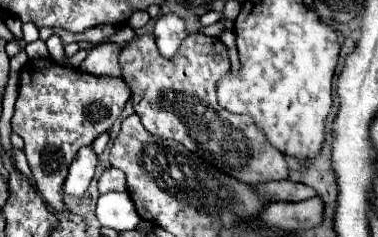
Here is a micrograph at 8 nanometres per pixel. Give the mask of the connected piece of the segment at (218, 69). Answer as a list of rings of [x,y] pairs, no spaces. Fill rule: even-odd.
[[[191,33],[173,59],[163,59],[153,35],[137,35],[121,47],[119,65],[121,77],[131,89],[133,109],[149,133],[175,139],[223,173],[233,169],[235,179],[241,183],[259,185],[287,179],[283,153],[267,143],[251,115],[235,115],[217,103],[217,83],[231,71],[227,47],[219,37]]]

